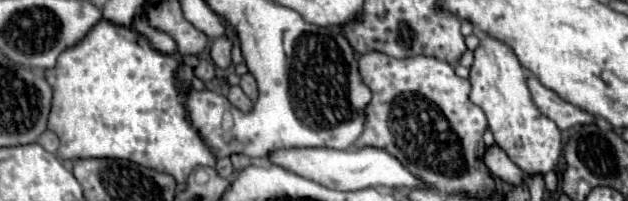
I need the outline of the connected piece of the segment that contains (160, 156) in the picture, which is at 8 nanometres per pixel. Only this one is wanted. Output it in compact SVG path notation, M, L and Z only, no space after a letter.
M99 20L97 26L73 50L65 50L53 70L45 72L47 82L53 86L53 110L49 114L49 130L61 140L57 156L61 160L83 158L121 158L131 160L153 170L173 174L177 184L185 182L193 168L215 166L215 156L203 144L197 130L185 114L185 94L175 86L175 70L181 56L169 56L153 50L149 42L127 26Z

